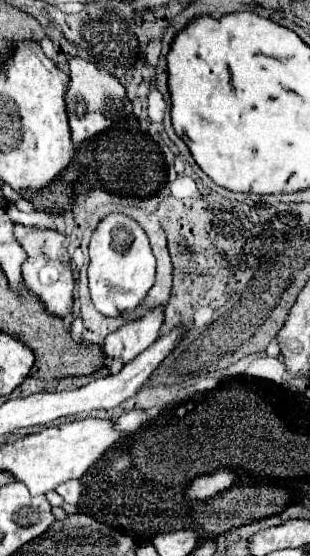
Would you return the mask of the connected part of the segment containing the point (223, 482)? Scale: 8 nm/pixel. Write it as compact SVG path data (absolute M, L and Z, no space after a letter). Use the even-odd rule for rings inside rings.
M230 471L202 475L190 483L190 487L186 489L186 497L188 499L210 499L212 495L224 491L224 487L228 489L230 485L234 485L234 479L236 477Z

